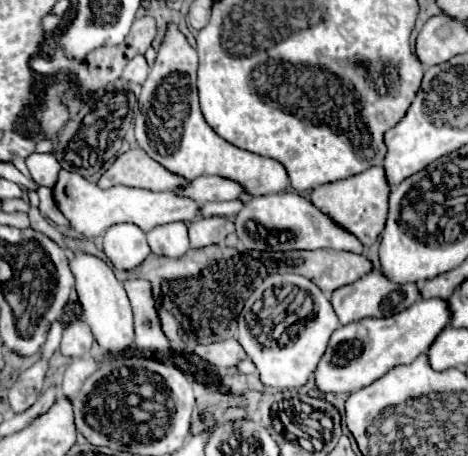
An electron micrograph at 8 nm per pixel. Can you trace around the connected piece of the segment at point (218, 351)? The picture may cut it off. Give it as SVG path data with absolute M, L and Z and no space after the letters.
M227 339L211 345L197 345L195 355L217 367L233 367L247 357L245 349L239 345L237 339Z

